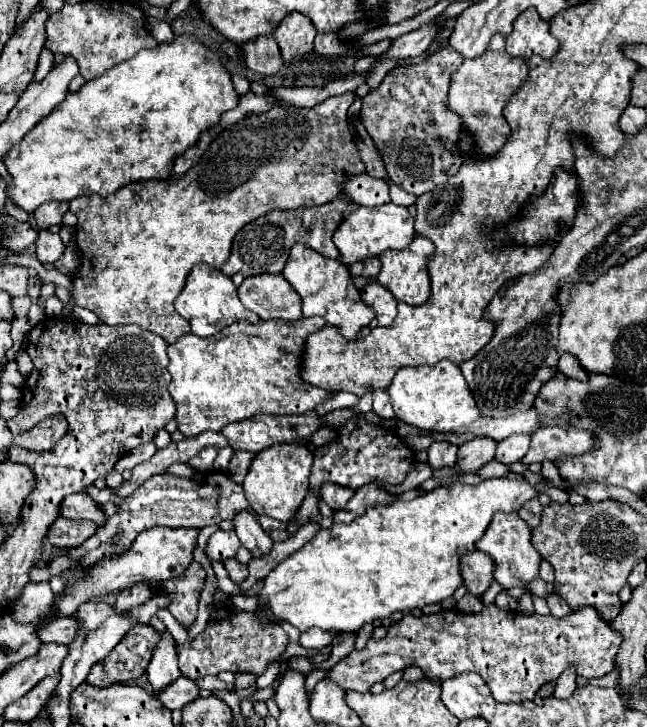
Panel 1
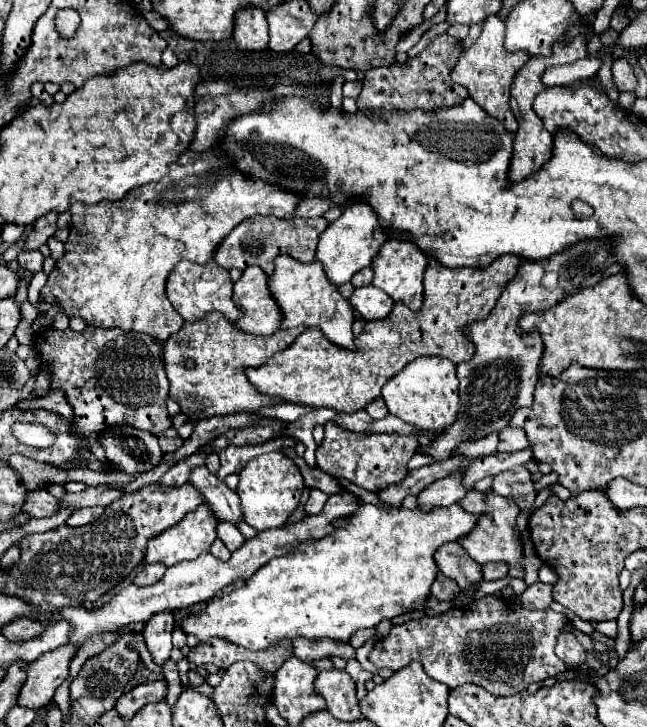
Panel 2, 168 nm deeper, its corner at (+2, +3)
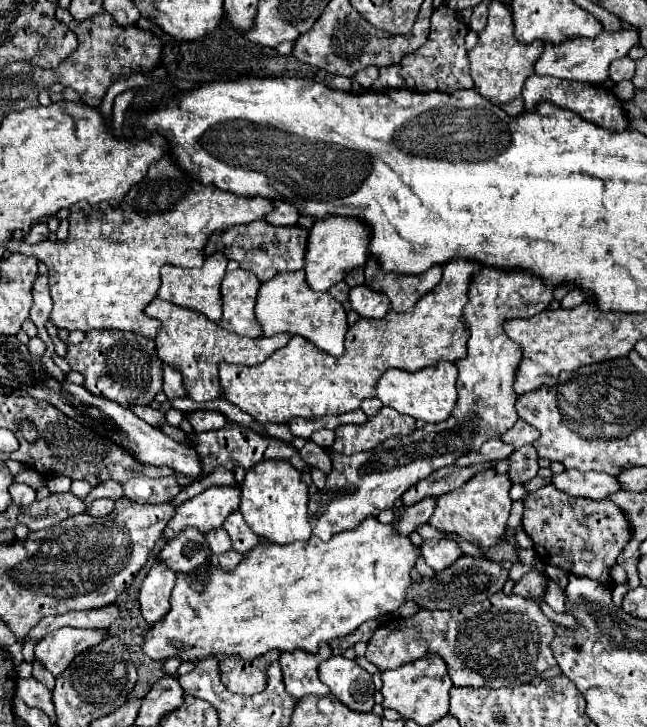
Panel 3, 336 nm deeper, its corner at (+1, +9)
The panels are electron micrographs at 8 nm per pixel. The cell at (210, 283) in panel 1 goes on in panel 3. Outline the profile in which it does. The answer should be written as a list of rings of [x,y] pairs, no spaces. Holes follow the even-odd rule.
[[[215,253],[211,257],[205,259],[203,267],[199,269],[179,269],[175,265],[163,265],[161,267],[161,287],[157,297],[163,301],[171,301],[175,305],[193,309],[203,313],[207,319],[211,321],[219,321],[221,319],[221,281],[225,277],[227,271],[227,257],[223,257],[223,253]]]

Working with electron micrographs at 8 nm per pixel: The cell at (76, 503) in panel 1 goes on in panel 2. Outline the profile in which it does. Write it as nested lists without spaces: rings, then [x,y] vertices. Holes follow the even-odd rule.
[[[34,491],[28,493],[22,511],[30,513],[32,517],[52,517],[58,513],[58,501],[48,491]]]

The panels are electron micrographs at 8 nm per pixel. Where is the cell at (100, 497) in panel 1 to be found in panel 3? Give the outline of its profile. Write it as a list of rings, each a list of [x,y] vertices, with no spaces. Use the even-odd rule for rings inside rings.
[[[25,469],[23,473],[15,475],[15,477],[13,477],[13,481],[17,481],[17,483],[27,483],[27,485],[29,485],[29,487],[33,487],[33,489],[39,489],[39,487],[43,487],[43,485],[45,485],[45,479],[43,479],[43,477],[39,477],[39,473],[35,473],[33,469]]]

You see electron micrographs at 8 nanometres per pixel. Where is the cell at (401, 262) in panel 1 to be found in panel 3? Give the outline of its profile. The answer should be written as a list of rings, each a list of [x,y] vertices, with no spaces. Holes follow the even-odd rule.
[[[373,257],[365,263],[365,285],[373,291],[385,293],[391,301],[391,309],[397,313],[413,309],[415,303],[437,285],[437,281],[441,281],[441,271],[427,271],[421,275],[383,273]]]

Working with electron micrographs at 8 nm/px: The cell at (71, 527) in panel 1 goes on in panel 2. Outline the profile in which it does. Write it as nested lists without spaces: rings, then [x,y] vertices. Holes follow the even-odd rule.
[[[82,507],[82,509],[76,509],[68,519],[66,519],[66,525],[68,527],[82,527],[82,525],[88,525],[92,521],[96,521],[100,515],[102,515],[102,507]]]

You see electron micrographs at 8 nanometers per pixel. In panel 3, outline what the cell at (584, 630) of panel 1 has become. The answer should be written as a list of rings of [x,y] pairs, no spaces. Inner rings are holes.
[[[503,591],[495,593],[483,603],[469,603],[463,607],[447,609],[447,611],[419,611],[419,615],[399,619],[397,623],[383,623],[377,627],[375,635],[367,643],[367,661],[377,665],[381,671],[395,669],[411,659],[419,659],[427,653],[439,653],[449,669],[449,677],[455,687],[517,687],[529,683],[533,677],[541,675],[545,669],[555,667],[553,653],[549,643],[553,641],[553,621],[547,619],[539,605],[531,599],[519,595],[503,595]]]

